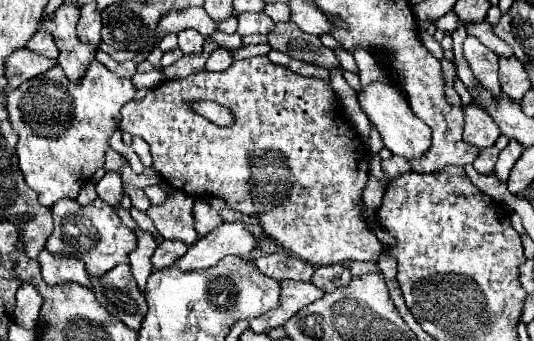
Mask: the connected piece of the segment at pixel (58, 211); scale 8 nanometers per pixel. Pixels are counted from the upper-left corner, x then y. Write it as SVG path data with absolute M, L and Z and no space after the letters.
M63 198L53 208L55 230L47 240L47 250L55 256L77 256L85 262L91 276L103 276L119 264L129 264L129 254L137 246L137 236L129 230L115 210L103 200L95 200L89 206L79 206L77 200Z

